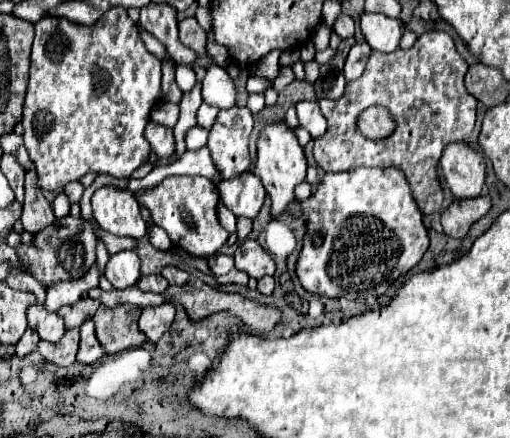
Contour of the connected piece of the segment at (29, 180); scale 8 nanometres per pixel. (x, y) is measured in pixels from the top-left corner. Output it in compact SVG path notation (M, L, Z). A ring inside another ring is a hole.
M28 171L26 173L26 183L24 183L22 217L20 217L20 221L24 225L24 231L28 231L32 235L54 223L52 205L46 201L46 197L44 197L42 189L38 189L36 181L38 181L36 173Z

